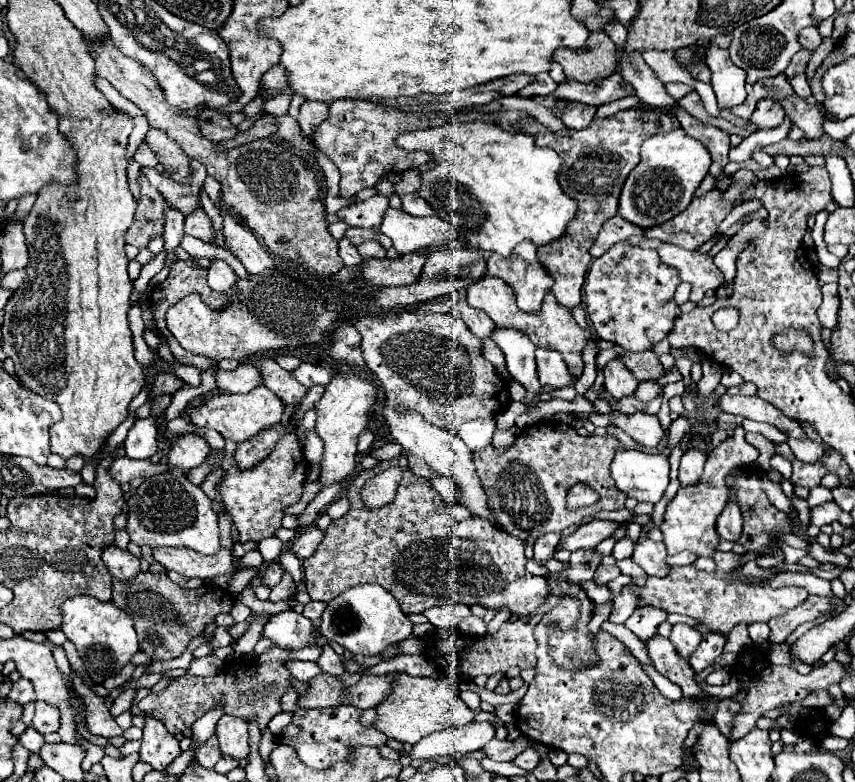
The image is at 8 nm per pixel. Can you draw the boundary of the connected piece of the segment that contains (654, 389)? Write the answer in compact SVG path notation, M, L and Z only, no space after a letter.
M644 381L644 383L640 383L638 385L638 389L636 389L636 397L640 399L640 401L652 401L658 393L662 391L662 387L656 383L656 381Z

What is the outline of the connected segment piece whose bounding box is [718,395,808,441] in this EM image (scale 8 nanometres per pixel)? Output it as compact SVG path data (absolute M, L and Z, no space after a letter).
M722 395L720 401L718 401L718 405L726 413L742 415L742 417L752 419L752 421L770 423L778 431L782 431L788 439L800 439L800 441L808 439L808 435L804 433L804 429L800 427L800 423L796 423L794 419L788 419L778 407L774 407L772 403L766 403L758 395L752 395L752 397L744 397L744 395Z

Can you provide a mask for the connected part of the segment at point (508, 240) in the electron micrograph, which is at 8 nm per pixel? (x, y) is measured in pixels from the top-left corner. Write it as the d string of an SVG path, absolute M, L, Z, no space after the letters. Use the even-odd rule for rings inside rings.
M472 121L472 123L446 123L444 127L432 127L426 131L412 131L398 137L398 145L404 149L426 149L434 155L436 167L422 173L422 187L418 193L430 203L430 207L448 221L466 241L468 247L500 253L512 257L512 251L522 241L532 241L536 247L546 247L568 233L568 225L578 213L578 201L570 197L558 177L564 159L550 147L538 147L528 133L508 133L496 123Z

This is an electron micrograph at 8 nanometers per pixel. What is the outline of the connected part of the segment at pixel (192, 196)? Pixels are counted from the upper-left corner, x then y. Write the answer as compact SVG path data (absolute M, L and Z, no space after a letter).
M192 159L190 167L192 167L192 175L188 177L188 183L172 183L168 177L160 175L156 169L142 167L148 181L164 195L164 199L172 207L180 209L184 215L188 215L188 211L192 211L192 207L196 205L196 195L200 193L204 175L206 175L206 167L198 159Z

